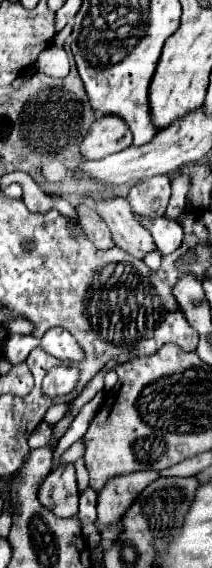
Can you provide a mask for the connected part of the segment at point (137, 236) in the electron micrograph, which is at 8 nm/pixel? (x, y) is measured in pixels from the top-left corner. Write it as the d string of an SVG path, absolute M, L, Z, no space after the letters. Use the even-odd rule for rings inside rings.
M127 198L97 200L95 210L107 222L107 226L113 234L113 242L119 248L123 248L125 252L129 252L131 256L137 256L137 258L145 258L147 252L155 250L153 236L149 234L149 230L141 228L135 222Z

